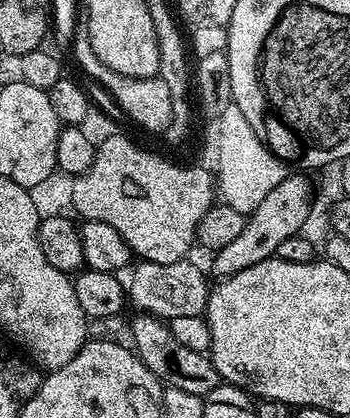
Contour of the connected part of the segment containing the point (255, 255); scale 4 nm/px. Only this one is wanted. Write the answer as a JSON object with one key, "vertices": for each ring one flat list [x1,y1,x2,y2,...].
{"vertices":[[289,173,285,179,278,181,262,205,254,209,251,215,247,216,242,233,238,238,230,241,226,249,215,252,212,267,217,271,217,276,227,277,238,273,242,269,250,269,250,265,258,265,258,261,266,261,275,256,278,245,286,241,286,237,294,237,301,234,305,229,304,222,312,211,312,183,304,173]]}

